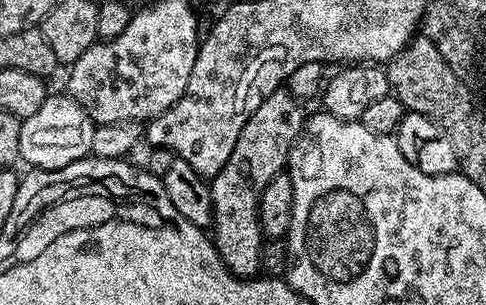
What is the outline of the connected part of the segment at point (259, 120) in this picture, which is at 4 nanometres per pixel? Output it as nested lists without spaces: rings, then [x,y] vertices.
[[[287,89],[274,91],[246,120],[230,160],[210,179],[212,188],[212,225],[210,237],[216,244],[218,256],[226,268],[239,278],[255,278],[261,273],[260,261],[266,241],[260,221],[258,204],[262,200],[262,191],[276,174],[287,167],[288,153],[292,151],[300,131],[304,129],[306,110],[303,110],[301,99],[289,94]]]

